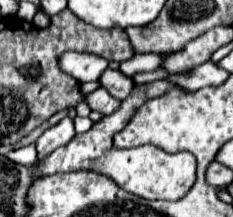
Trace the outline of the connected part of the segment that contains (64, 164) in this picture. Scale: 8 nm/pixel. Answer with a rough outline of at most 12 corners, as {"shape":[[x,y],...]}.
{"shape":[[135,86],[121,108],[41,162],[41,174],[94,170],[145,200],[181,200],[195,158],[115,150],[141,102],[175,86]]}

